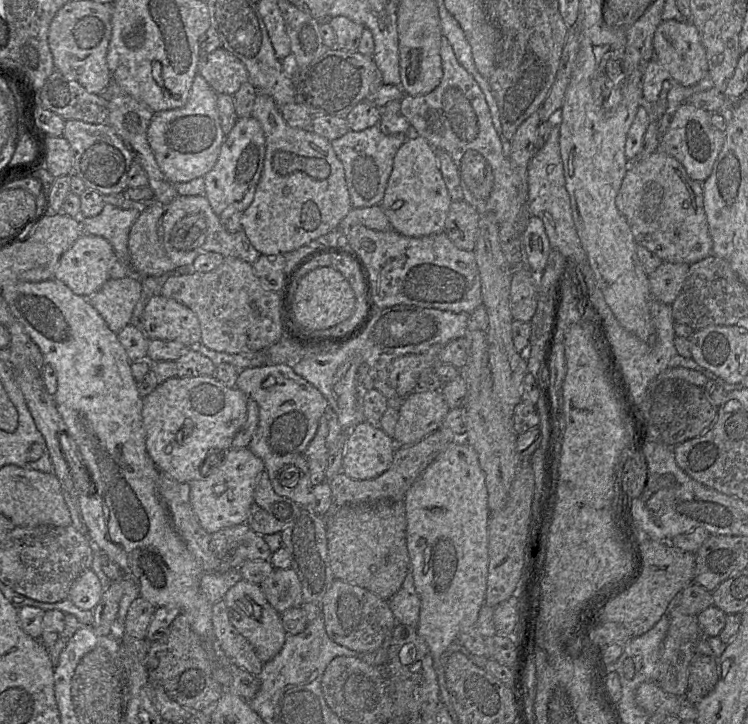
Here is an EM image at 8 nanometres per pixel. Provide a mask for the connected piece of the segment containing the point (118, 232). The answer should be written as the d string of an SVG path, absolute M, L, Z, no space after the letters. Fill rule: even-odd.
M106 203L102 211L94 217L80 217L85 233L106 239L114 248L119 261L130 265L128 238L132 225L140 212L135 209L122 209Z

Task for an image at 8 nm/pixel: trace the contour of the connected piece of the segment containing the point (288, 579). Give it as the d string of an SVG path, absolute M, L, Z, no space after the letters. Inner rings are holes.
M292 568L276 569L260 583L269 604L282 614L289 608L302 607L302 589L298 576Z

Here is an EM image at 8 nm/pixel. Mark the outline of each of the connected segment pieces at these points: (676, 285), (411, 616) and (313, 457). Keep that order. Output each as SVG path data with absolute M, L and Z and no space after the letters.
M663 261L649 275L650 292L653 299L672 306L680 294L687 278L690 265Z
M411 566L400 589L388 600L388 604L397 623L417 627L421 600L415 589Z
M322 415L317 431L305 451L312 486L316 486L325 481L328 459L328 447L326 444L327 432L326 418Z

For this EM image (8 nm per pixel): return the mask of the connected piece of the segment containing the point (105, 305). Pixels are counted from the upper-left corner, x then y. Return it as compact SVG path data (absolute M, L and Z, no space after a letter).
M128 275L120 279L110 277L97 292L88 296L88 301L108 327L118 334L130 324L133 310L141 296L141 277Z

